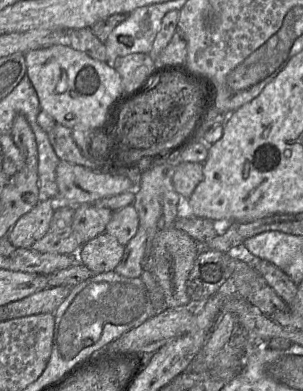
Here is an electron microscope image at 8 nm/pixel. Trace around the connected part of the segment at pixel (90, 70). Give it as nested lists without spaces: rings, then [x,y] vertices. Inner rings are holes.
[[[63,44],[23,55],[41,110],[66,128],[101,129],[108,106],[123,92],[121,76],[114,67]]]

